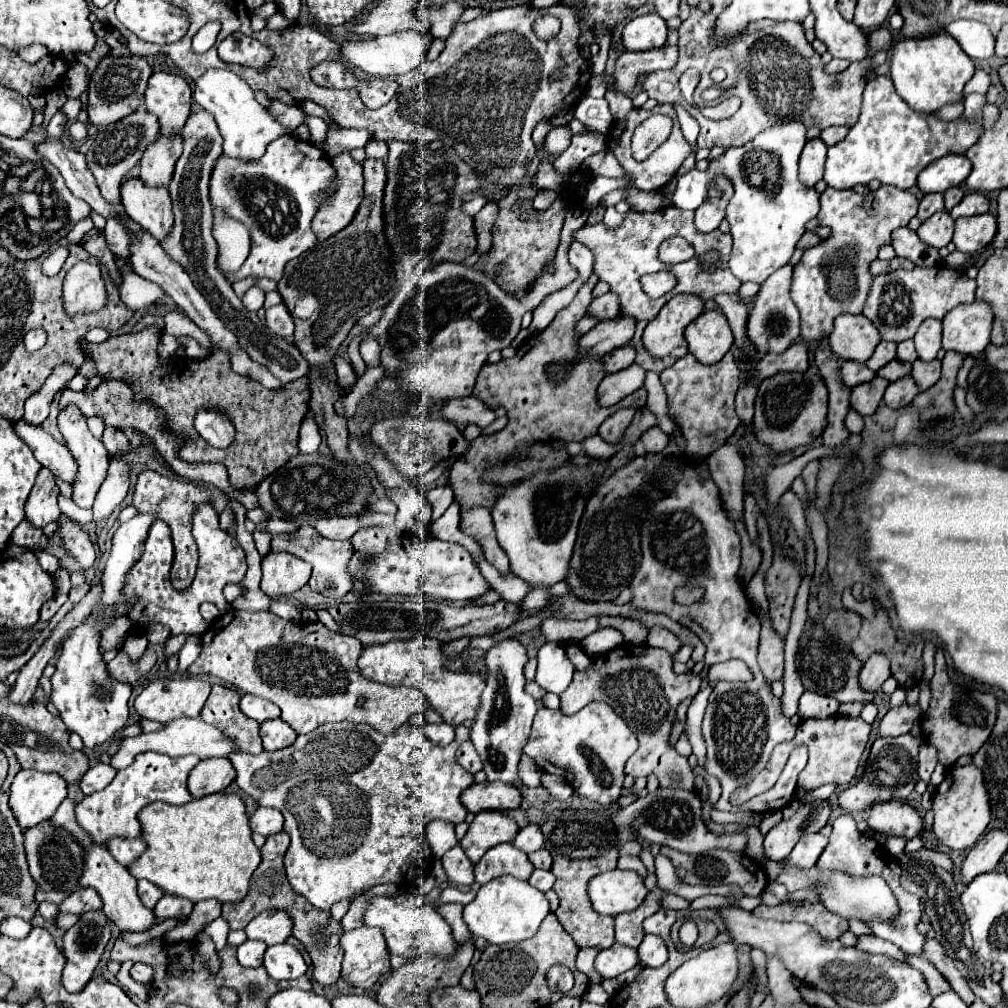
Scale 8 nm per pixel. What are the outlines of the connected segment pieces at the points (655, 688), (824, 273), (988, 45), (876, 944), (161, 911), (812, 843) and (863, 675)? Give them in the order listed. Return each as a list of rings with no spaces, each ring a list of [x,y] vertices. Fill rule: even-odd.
[[[622,642],[618,648],[596,656],[590,660],[590,666],[580,672],[574,672],[570,686],[560,694],[560,710],[564,714],[576,714],[592,700],[602,700],[610,704],[616,714],[630,726],[638,738],[638,750],[626,762],[626,774],[630,776],[658,776],[660,786],[674,786],[684,790],[694,790],[694,774],[690,770],[688,758],[680,756],[676,748],[670,744],[672,724],[676,720],[678,704],[688,698],[696,696],[700,690],[700,676],[698,674],[674,674],[672,658],[668,652],[650,648],[646,644],[630,644]],[[670,772],[680,774],[680,782],[670,782]]]
[[[880,186],[878,190],[858,194],[854,190],[826,188],[820,194],[818,222],[832,230],[830,238],[804,250],[802,260],[794,266],[790,296],[802,314],[802,338],[818,342],[832,332],[834,318],[840,314],[862,314],[868,292],[872,288],[870,264],[878,258],[878,250],[890,244],[896,228],[908,226],[918,212],[918,198],[896,186]]]
[[[956,20],[946,26],[972,60],[988,60],[994,54],[994,36],[982,22]]]
[[[860,936],[858,938],[858,946],[860,950],[868,952],[868,954],[884,954],[892,960],[898,960],[898,962],[906,962],[906,952],[902,952],[898,946],[894,946],[892,942],[886,942],[886,940],[880,940],[876,936]]]
[[[164,894],[158,904],[154,906],[154,914],[156,918],[164,920],[164,918],[176,918],[176,916],[190,916],[192,912],[192,902],[186,898],[178,898],[172,894]]]
[[[822,834],[802,836],[788,858],[792,860],[792,864],[800,864],[800,868],[812,868],[812,864],[816,864],[820,854],[824,852],[826,844],[828,844],[828,838]]]
[[[872,654],[860,672],[860,684],[864,690],[878,690],[888,676],[890,676],[888,658],[884,654]]]

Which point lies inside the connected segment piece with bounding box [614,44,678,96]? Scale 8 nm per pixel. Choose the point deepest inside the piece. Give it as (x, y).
(631, 65)

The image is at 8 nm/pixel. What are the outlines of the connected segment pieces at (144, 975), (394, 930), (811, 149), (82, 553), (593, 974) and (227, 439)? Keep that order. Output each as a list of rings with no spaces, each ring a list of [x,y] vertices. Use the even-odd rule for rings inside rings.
[[[140,962],[135,963],[130,970],[131,977],[135,981],[143,984],[147,984],[152,981],[153,973],[154,971],[151,966]]]
[[[410,892],[398,894],[398,896],[374,896],[368,902],[368,908],[364,912],[364,926],[380,926],[388,952],[406,956],[408,960],[414,960],[416,956],[430,952],[440,958],[450,958],[456,952],[456,942],[452,938],[452,930],[448,922],[430,906],[424,904],[424,898],[412,896]]]
[[[820,138],[808,140],[800,156],[800,182],[812,188],[818,180],[822,180],[824,164],[826,164],[826,144]]]
[[[62,520],[58,522],[58,534],[62,538],[62,544],[66,546],[68,554],[78,560],[82,570],[88,570],[96,562],[96,546],[90,540],[90,534],[76,522]]]
[[[586,948],[586,950],[580,950],[578,952],[578,960],[576,960],[576,966],[580,968],[580,972],[584,972],[592,984],[600,984],[602,982],[602,976],[594,970],[592,962],[594,962],[594,956],[596,956],[596,950],[592,948]]]
[[[200,408],[194,416],[194,430],[214,448],[230,446],[236,436],[232,420],[216,408]]]

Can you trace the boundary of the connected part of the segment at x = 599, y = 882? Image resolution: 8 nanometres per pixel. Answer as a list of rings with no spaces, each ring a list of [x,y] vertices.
[[[610,870],[600,876],[594,876],[588,884],[588,896],[592,908],[602,916],[618,916],[622,912],[636,910],[648,890],[644,880],[636,872]]]

